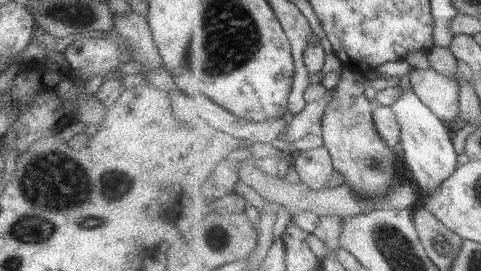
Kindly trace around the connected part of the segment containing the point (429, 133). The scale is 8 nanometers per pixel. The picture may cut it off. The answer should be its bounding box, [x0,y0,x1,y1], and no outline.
[391,77,458,195]

